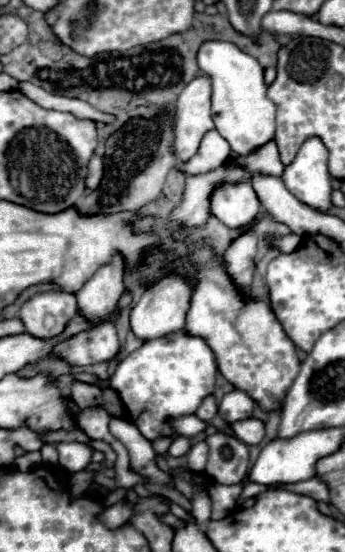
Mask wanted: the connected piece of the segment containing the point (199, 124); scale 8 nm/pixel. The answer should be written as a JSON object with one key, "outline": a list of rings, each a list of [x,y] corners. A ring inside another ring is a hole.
{"outline":[[[196,76],[178,96],[174,150],[180,160],[192,158],[198,150],[202,136],[214,130],[210,112],[210,90],[210,78]]]}

